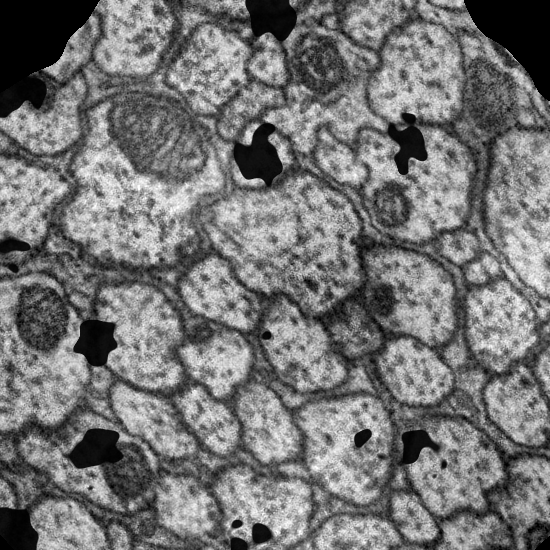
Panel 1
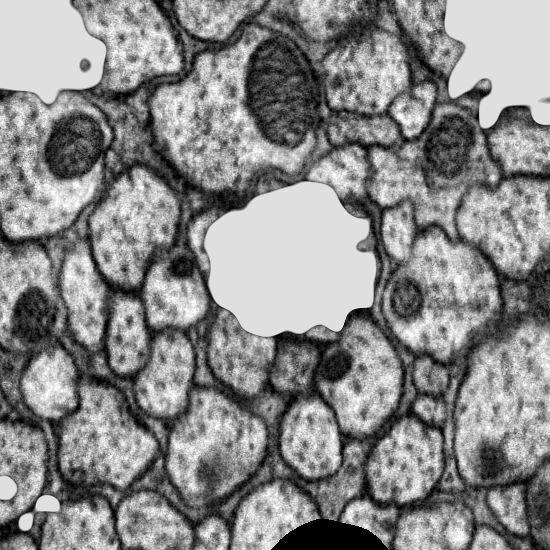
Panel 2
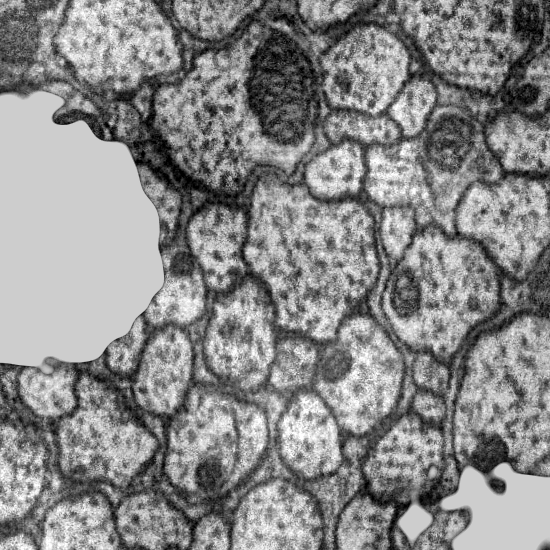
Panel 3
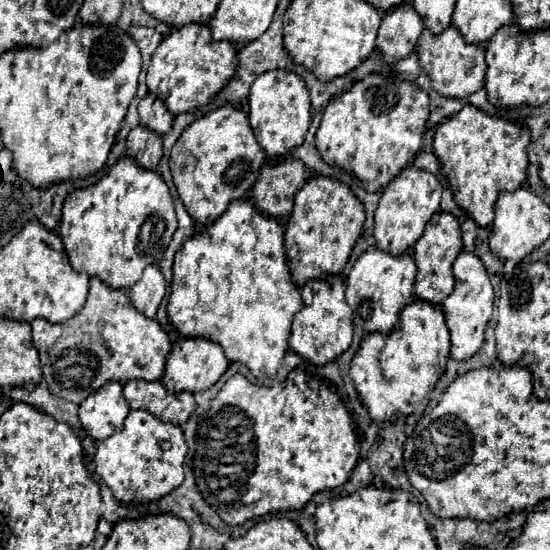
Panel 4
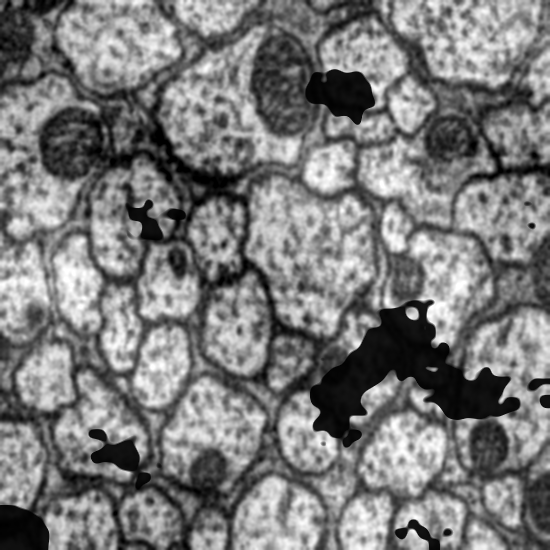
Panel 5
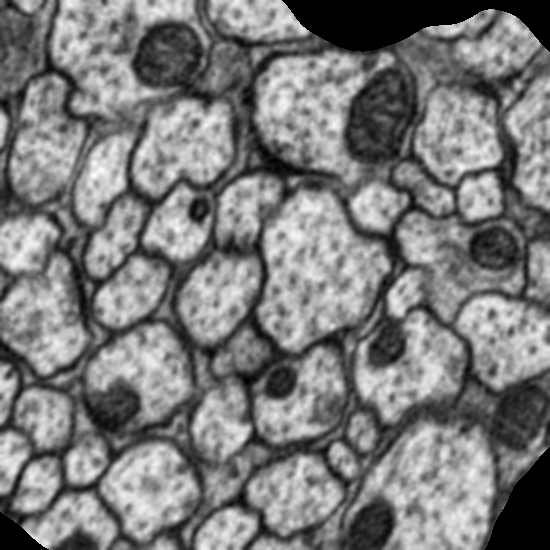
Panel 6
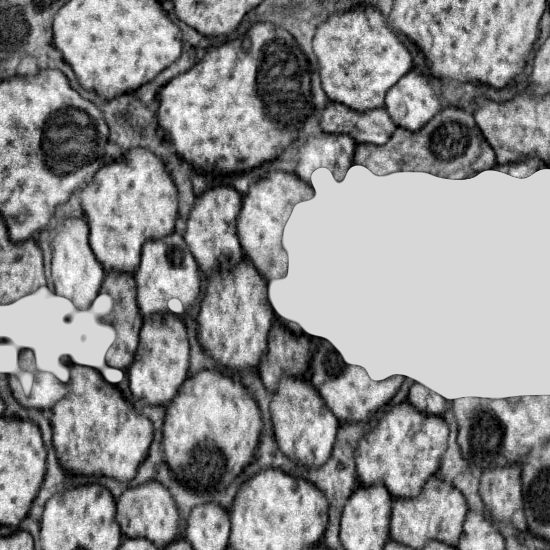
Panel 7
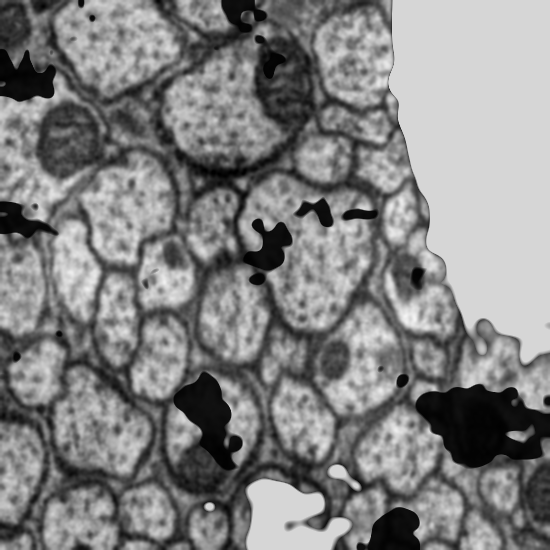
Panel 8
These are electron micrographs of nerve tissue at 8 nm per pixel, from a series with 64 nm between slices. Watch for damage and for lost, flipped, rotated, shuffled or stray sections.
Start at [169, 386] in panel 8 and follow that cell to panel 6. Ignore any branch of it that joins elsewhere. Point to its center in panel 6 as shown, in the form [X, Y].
[132, 293]

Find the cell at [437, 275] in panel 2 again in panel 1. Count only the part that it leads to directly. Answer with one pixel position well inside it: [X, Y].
[418, 189]

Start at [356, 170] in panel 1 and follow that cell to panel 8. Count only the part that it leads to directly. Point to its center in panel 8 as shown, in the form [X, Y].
[401, 214]

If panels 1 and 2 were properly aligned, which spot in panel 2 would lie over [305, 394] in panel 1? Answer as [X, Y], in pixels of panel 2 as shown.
[217, 383]

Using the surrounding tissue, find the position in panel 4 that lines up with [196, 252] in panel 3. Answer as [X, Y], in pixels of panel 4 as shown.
[347, 315]

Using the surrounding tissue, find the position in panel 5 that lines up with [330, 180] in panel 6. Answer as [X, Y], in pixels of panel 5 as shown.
[273, 165]

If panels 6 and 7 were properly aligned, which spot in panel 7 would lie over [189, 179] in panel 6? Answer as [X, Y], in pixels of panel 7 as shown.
[152, 237]

